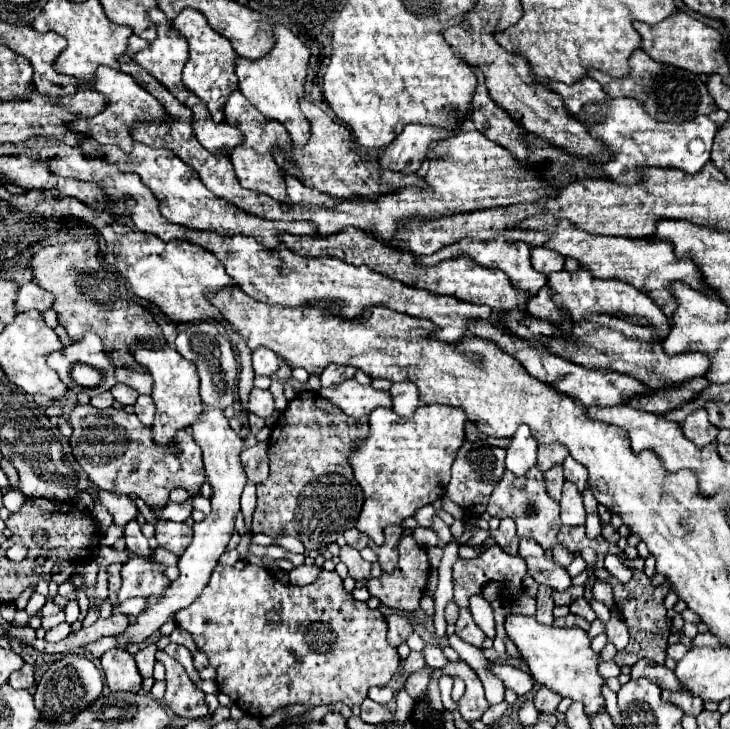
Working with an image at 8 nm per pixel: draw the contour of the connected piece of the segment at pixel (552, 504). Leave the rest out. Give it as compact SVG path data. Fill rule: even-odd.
M530 468L522 478L514 476L512 472L504 472L502 480L496 484L490 504L488 504L488 514L496 518L512 518L518 526L518 536L520 538L534 538L544 550L552 550L558 546L558 532L560 532L560 504L552 500L546 494L544 486L544 476L538 468Z

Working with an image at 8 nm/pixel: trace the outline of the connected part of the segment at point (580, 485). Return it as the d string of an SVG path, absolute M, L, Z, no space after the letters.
M570 456L564 460L562 466L564 466L564 476L566 476L566 480L572 482L572 484L576 484L578 492L584 492L584 488L586 488L586 484L588 484L588 472L586 472L586 468L584 468L580 462L572 460Z

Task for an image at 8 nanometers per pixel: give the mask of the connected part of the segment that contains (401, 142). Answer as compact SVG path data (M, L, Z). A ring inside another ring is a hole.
M408 124L402 134L384 150L378 158L380 166L400 174L416 174L420 164L426 160L428 146L432 142L444 140L448 134L454 136L450 130L438 130L434 126L420 126Z

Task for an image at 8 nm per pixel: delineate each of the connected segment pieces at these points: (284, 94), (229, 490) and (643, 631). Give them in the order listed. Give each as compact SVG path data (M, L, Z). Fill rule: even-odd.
M276 24L276 44L272 52L260 60L244 60L238 58L236 74L240 80L240 92L268 118L284 124L288 134L292 136L292 144L296 148L304 146L310 138L310 122L300 110L298 100L304 96L304 82L308 76L308 60L310 50L282 24Z
M206 408L202 420L198 420L192 426L192 436L196 440L196 444L202 448L202 458L204 458L204 468L206 468L206 476L212 484L212 512L206 516L204 522L194 524L194 540L192 544L186 548L186 552L180 558L180 576L178 580L174 580L166 594L162 596L150 596L146 598L146 606L144 610L136 616L134 624L128 624L128 628L116 636L118 640L118 648L126 648L128 644L140 644L144 642L148 636L152 636L156 630L160 630L162 624L166 624L178 610L190 606L204 590L204 584L208 584L218 558L224 554L226 544L230 542L230 536L234 534L234 518L240 512L240 494L242 488L246 484L246 474L240 462L240 452L242 452L242 440L236 436L236 432L228 426L228 420L224 418L224 414L220 410L214 408Z
M636 558L630 562L630 568L634 572L632 580L626 582L626 584L620 584L608 570L604 568L598 568L594 570L596 578L600 580L606 580L612 584L614 588L614 598L616 598L616 606L618 610L622 612L624 616L624 622L628 624L630 628L630 642L628 646L616 654L614 662L618 666L634 666L640 658L650 658L654 660L656 664L664 664L666 660L666 648L668 648L668 636L670 636L670 626L668 626L668 620L666 620L666 608L664 608L664 598L670 590L670 584L664 582L660 588L652 586L650 584L650 578L644 574L644 560L642 558Z

